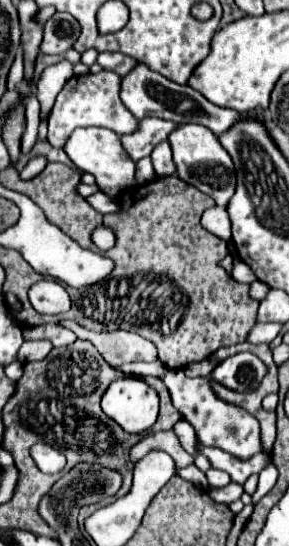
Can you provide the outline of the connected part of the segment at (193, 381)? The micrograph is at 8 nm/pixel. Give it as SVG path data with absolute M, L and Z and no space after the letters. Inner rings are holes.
M169 370L163 376L165 386L171 392L173 406L181 412L181 416L195 428L195 436L203 446L217 446L225 452L231 452L235 456L247 458L257 452L263 452L261 434L259 434L259 422L245 412L243 408L237 408L233 404L227 404L215 396L211 390L209 378L187 378L183 370ZM239 436L239 440L235 440Z

